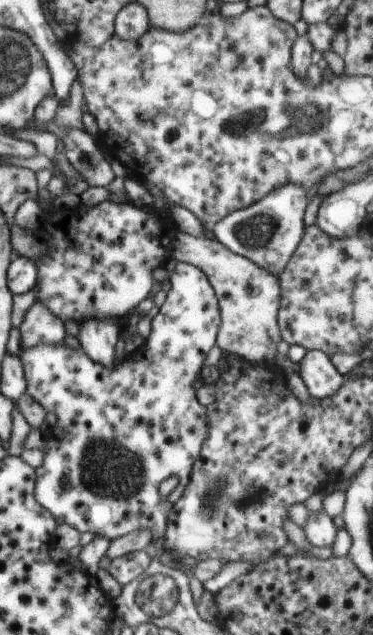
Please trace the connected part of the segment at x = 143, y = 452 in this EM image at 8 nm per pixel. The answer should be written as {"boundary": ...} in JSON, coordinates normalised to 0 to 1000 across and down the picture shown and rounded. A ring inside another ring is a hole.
{"boundary":[[[475,413],[469,425],[456,430],[453,443],[458,444],[458,452],[448,460],[442,476],[426,485],[426,491],[410,498],[399,531],[365,553],[332,562],[335,572],[330,575],[314,575],[303,581],[271,578],[265,572],[255,572],[252,565],[239,565],[239,559],[217,548],[193,550],[180,542],[99,543],[99,546],[83,546],[72,553],[51,554],[51,565],[59,567],[59,575],[67,580],[70,617],[83,627],[113,636],[123,643],[126,650],[142,649],[153,657],[153,666],[142,671],[147,688],[129,694],[121,693],[115,732],[94,739],[102,746],[99,765],[91,775],[94,786],[145,811],[158,825],[185,825],[206,833],[214,841],[241,836],[257,844],[306,850],[359,836],[383,836],[389,833],[389,836],[405,836],[410,854],[434,849],[448,839],[453,808],[464,805],[464,795],[496,776],[499,767],[509,764],[517,731],[528,726],[544,696],[555,691],[555,635],[544,635],[544,628],[534,628],[534,609],[523,609],[523,598],[536,597],[534,591],[544,580],[544,572],[550,572],[550,562],[579,542],[587,513],[592,512],[584,471],[550,430],[517,416]],[[458,750],[475,750],[480,761],[453,776],[453,783],[437,789],[432,761]]]}

